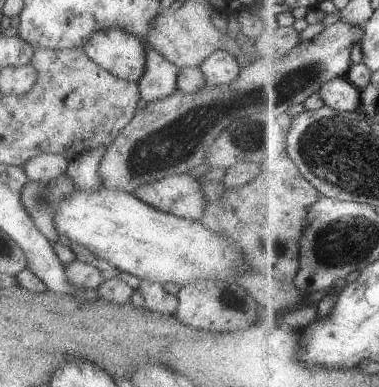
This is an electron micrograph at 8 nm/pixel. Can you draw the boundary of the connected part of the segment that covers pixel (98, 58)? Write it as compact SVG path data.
M104 28L89 35L82 49L102 69L137 83L144 71L145 53L139 37L120 28Z

